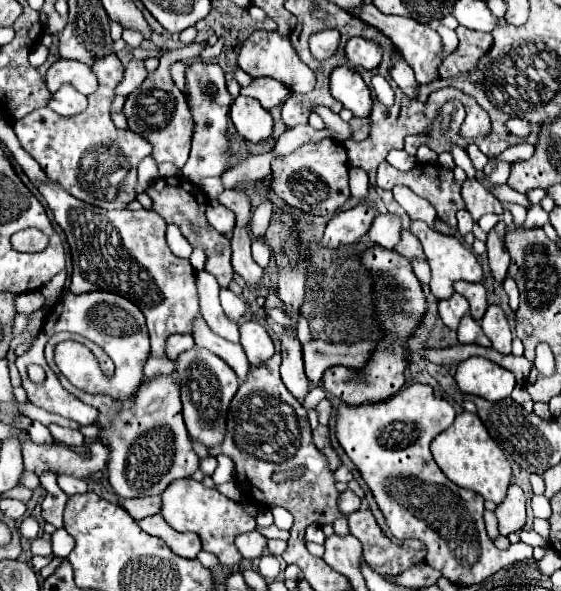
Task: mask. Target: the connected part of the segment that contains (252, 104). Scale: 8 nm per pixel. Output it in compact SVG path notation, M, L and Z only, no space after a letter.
M239 95L231 105L231 119L237 133L251 143L263 143L273 133L273 117L257 99Z

